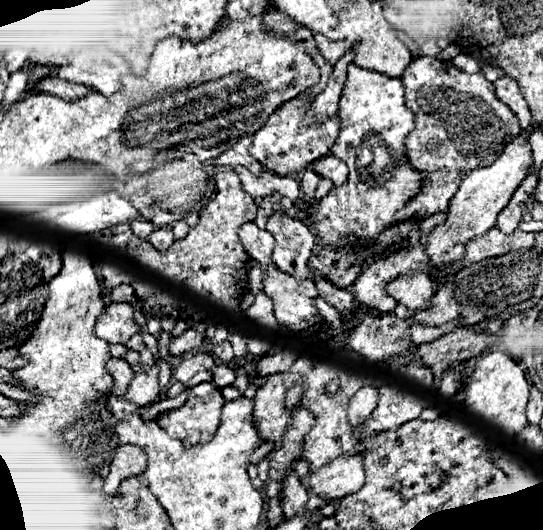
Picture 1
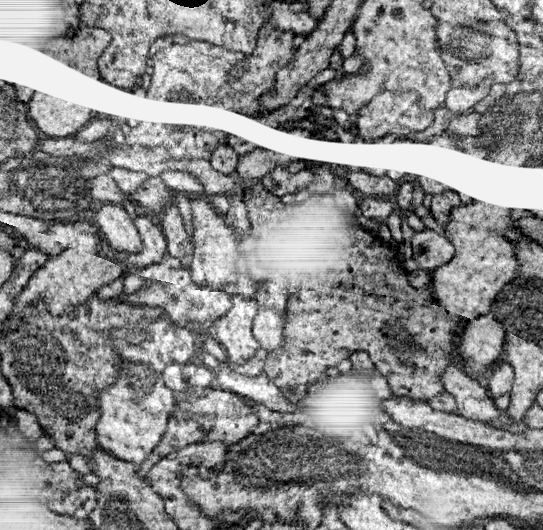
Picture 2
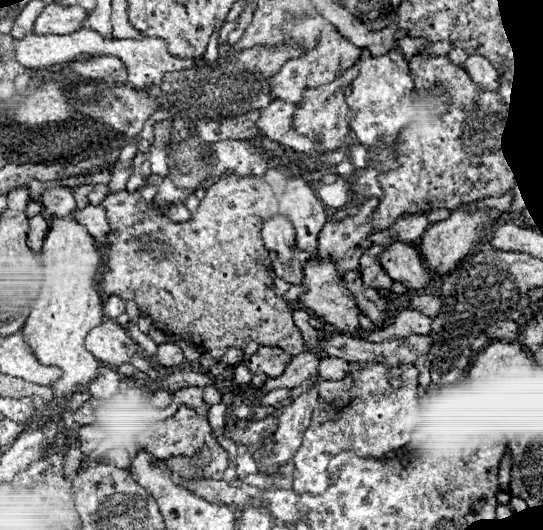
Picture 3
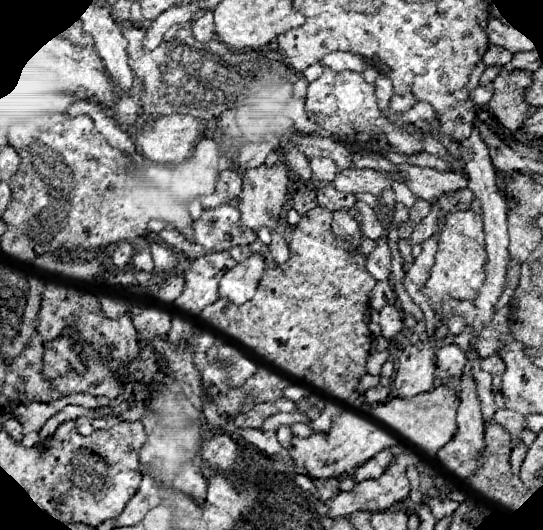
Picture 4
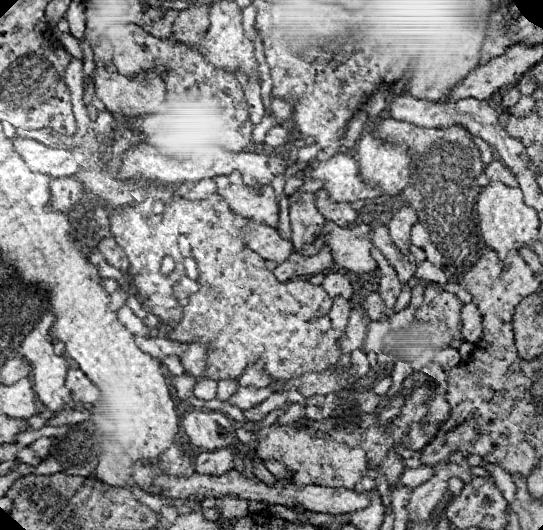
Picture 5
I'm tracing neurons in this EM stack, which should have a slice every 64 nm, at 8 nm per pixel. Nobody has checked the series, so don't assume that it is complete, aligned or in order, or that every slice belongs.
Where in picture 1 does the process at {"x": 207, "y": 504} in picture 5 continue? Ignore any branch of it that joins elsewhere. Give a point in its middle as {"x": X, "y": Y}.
{"x": 120, "y": 408}

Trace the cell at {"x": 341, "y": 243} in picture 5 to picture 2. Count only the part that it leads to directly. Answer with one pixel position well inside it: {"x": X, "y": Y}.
{"x": 215, "y": 249}

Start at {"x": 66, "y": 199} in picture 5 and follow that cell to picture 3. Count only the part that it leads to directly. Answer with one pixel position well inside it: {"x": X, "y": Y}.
{"x": 110, "y": 70}

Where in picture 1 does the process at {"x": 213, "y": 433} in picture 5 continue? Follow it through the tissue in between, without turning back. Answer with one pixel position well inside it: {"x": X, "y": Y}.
{"x": 117, "y": 323}

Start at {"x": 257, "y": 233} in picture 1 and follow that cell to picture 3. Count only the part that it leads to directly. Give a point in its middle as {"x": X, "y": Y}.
{"x": 278, "y": 236}

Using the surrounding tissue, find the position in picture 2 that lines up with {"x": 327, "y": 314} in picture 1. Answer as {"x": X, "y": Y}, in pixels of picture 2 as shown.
{"x": 192, "y": 239}

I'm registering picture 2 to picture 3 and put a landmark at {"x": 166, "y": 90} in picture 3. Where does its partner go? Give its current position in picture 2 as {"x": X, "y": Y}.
{"x": 344, "y": 469}

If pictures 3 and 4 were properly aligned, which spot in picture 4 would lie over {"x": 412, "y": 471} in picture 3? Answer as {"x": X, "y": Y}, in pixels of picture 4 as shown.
{"x": 375, "y": 46}

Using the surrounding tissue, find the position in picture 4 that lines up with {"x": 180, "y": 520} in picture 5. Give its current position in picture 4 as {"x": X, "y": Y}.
{"x": 505, "y": 400}

